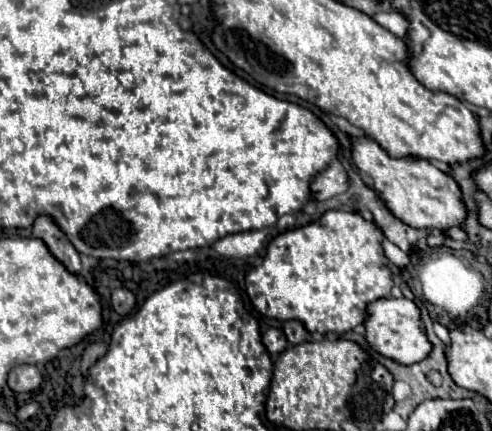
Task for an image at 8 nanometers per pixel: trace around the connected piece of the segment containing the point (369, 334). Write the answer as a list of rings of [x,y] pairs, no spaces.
[[[379,298],[367,306],[365,314],[367,314],[367,318],[363,322],[365,324],[365,340],[377,354],[381,354],[389,360],[395,360],[399,364],[415,364],[415,362],[421,362],[431,352],[431,344],[421,328],[419,308],[415,306],[413,300]]]

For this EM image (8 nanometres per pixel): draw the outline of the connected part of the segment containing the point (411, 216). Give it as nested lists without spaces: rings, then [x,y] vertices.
[[[365,136],[365,138],[351,138],[351,160],[353,164],[361,170],[361,172],[367,172],[373,180],[373,190],[377,192],[377,196],[385,202],[387,210],[399,218],[401,222],[405,222],[407,226],[411,228],[439,228],[439,230],[445,230],[445,228],[451,228],[451,226],[459,226],[465,218],[465,204],[461,202],[461,192],[455,184],[455,180],[437,170],[433,164],[429,164],[427,160],[423,158],[417,158],[417,156],[403,156],[403,158],[391,158],[373,138]]]

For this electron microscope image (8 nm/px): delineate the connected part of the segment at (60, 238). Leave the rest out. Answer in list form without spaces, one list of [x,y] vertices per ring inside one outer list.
[[[39,216],[33,224],[33,236],[43,240],[49,248],[49,252],[71,272],[71,274],[81,274],[81,258],[77,250],[67,242],[65,234],[51,222],[47,216]]]

